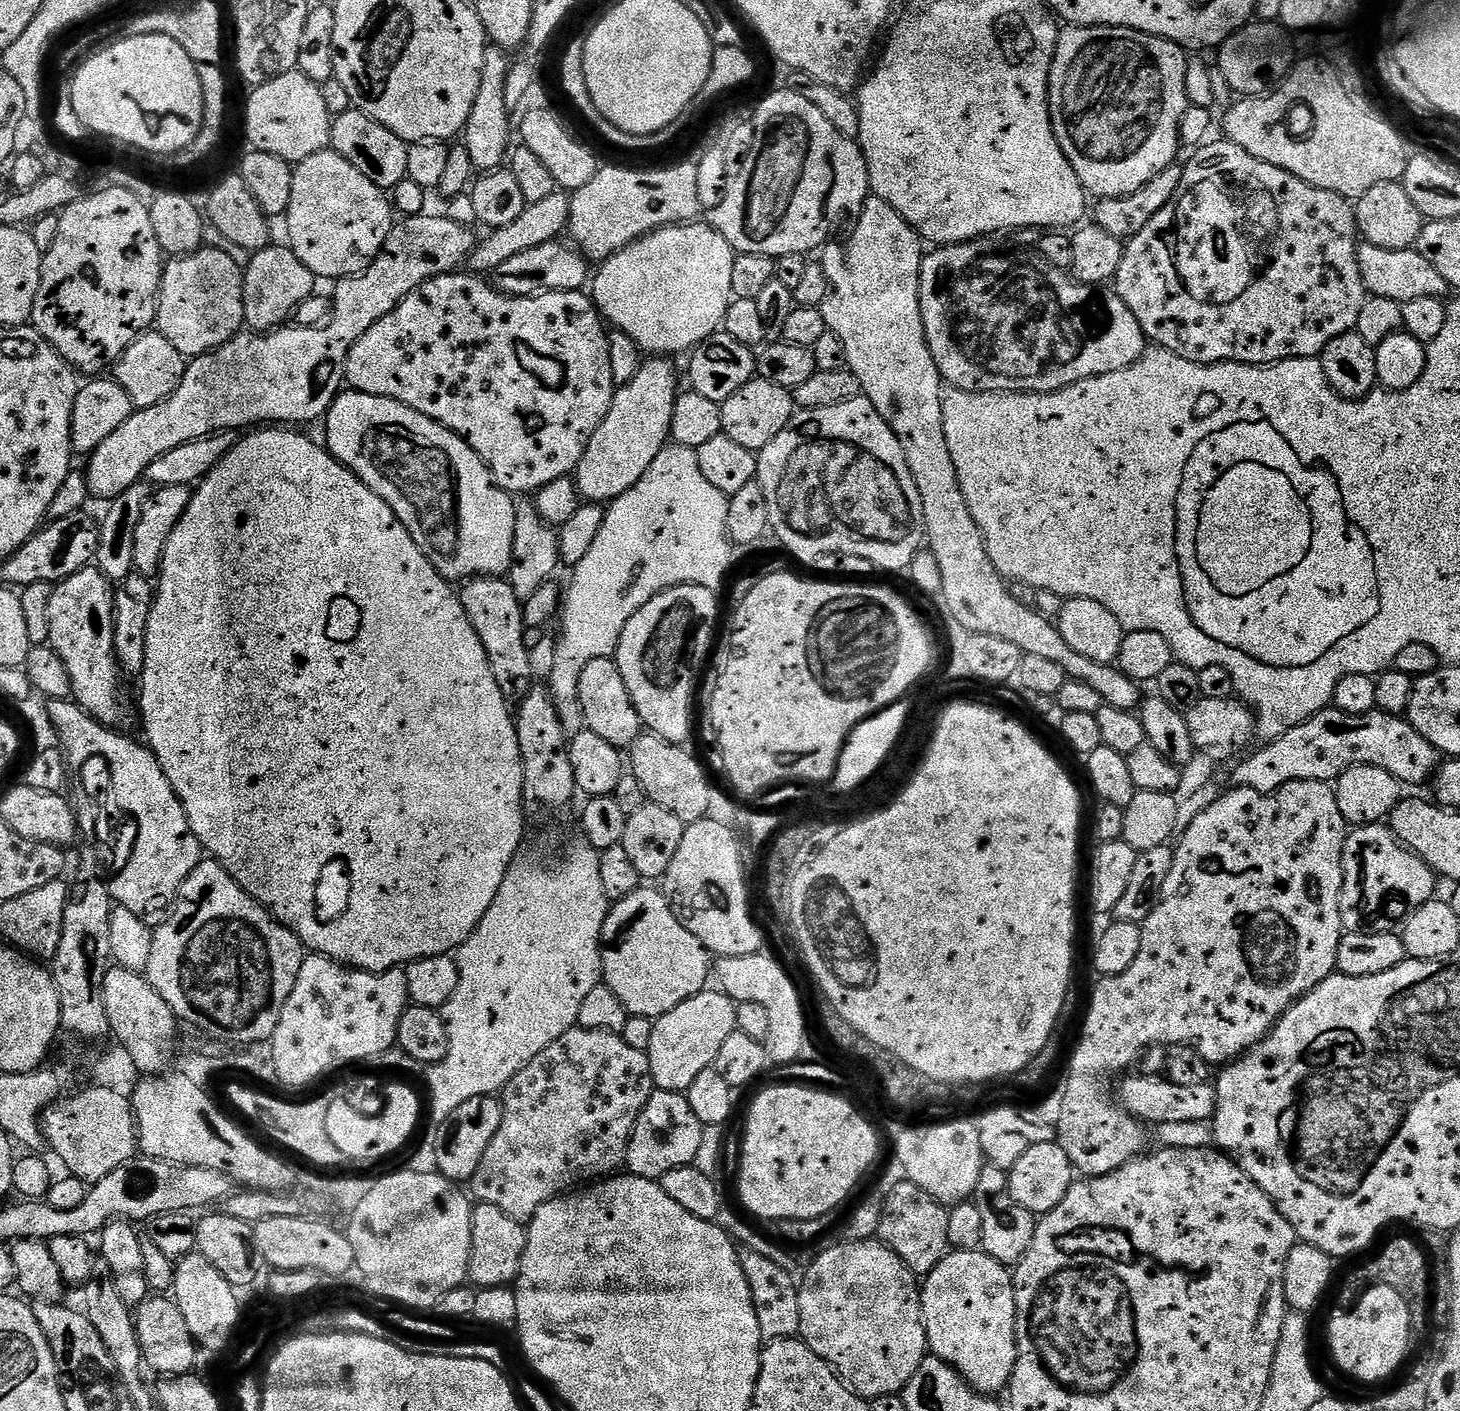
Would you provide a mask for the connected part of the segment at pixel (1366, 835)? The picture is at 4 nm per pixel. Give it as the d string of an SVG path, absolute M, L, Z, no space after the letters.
M1383 823L1356 826L1344 842L1344 885L1340 913L1345 932L1396 932L1398 922L1437 895L1438 877L1432 867L1409 852Z

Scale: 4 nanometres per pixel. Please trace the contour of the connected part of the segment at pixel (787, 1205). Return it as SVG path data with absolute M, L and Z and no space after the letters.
M779 1083L758 1093L748 1112L744 1153L740 1156L740 1200L765 1222L809 1220L835 1213L835 1208L855 1190L856 1183L869 1175L868 1161L876 1148L873 1134L860 1120L860 1109L843 1095L802 1084Z

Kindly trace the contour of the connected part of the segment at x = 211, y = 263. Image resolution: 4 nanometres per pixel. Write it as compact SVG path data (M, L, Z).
M207 246L188 256L169 259L160 279L155 327L185 358L213 352L245 327L242 290L244 273L222 250Z

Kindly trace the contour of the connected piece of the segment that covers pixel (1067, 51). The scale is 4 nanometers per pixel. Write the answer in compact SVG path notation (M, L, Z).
M1068 26L1061 31L1056 42L1056 53L1048 79L1048 109L1052 119L1052 129L1058 138L1058 146L1062 146L1062 154L1066 156L1070 166L1074 166L1074 174L1078 174L1085 193L1089 197L1105 200L1106 198L1129 196L1142 190L1142 186L1146 186L1146 182L1150 182L1150 178L1162 174L1162 170L1166 170L1166 166L1177 163L1176 151L1181 151L1182 148L1180 143L1182 114L1186 114L1186 110L1190 107L1186 98L1186 66L1189 59L1189 53L1180 45L1169 40L1163 40L1161 36L1151 36L1145 32L1135 32L1129 28Z

